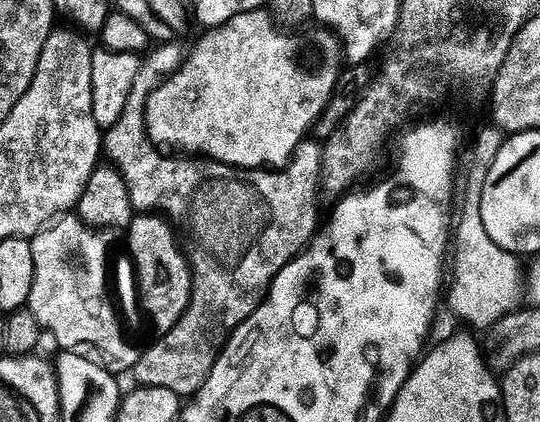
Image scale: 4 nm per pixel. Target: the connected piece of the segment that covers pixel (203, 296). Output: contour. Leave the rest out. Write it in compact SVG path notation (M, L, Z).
M173 40L155 45L142 58L142 67L136 76L132 96L128 96L128 108L124 108L124 116L116 120L112 129L105 131L104 154L109 165L115 166L127 182L128 196L131 197L135 211L161 212L173 219L179 227L182 225L190 237L190 267L198 272L202 266L202 275L199 273L194 279L191 303L183 318L166 337L155 341L155 346L147 354L145 351L139 357L132 371L132 378L138 381L135 383L139 387L168 388L168 392L176 392L179 398L186 400L197 394L198 389L208 380L228 340L236 328L240 328L240 324L244 324L244 320L248 320L248 316L260 308L278 273L297 254L301 254L319 233L318 194L322 185L322 146L314 140L302 142L290 165L277 172L269 169L241 171L227 166L225 162L195 160L190 156L171 156L163 152L155 146L146 131L146 105L152 91L175 74L183 61L184 50Z

